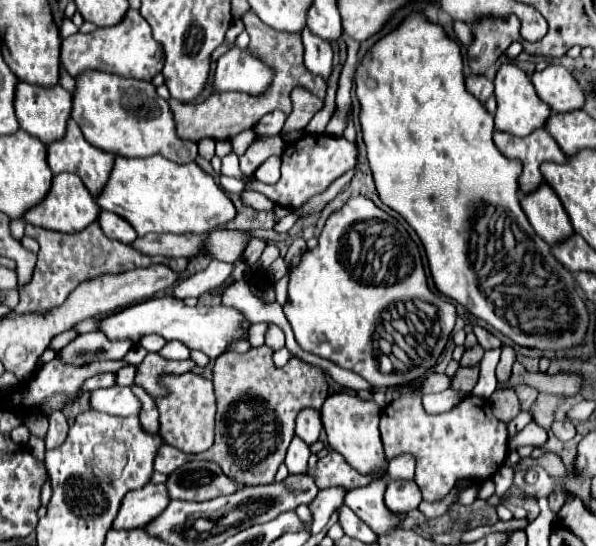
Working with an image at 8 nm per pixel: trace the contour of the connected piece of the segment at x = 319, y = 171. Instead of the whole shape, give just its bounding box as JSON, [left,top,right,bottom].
[250,133,358,209]

